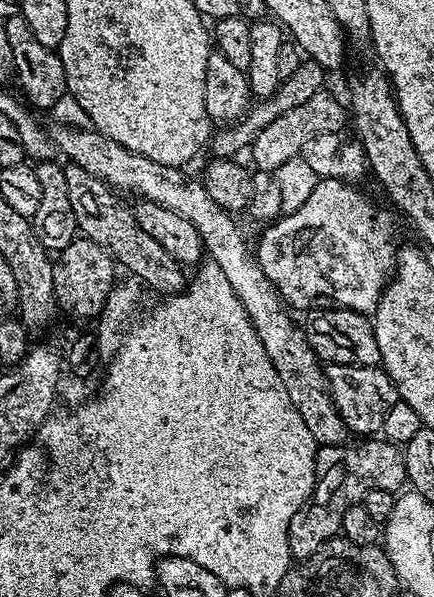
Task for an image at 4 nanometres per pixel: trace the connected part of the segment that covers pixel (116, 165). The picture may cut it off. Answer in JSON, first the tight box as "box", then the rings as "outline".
{"box":[50,124,350,446],"outline":[[[58,124],[55,125],[54,130],[51,129],[50,135],[51,140],[54,143],[57,151],[63,156],[63,154],[68,157],[68,160],[75,166],[82,167],[86,169],[86,172],[90,172],[91,175],[96,178],[100,178],[103,182],[107,183],[109,187],[118,189],[122,188],[124,190],[132,190],[140,195],[138,195],[143,201],[153,202],[154,204],[162,204],[163,206],[168,206],[174,212],[178,212],[178,216],[182,216],[182,220],[190,220],[190,224],[194,224],[194,228],[198,232],[198,236],[202,240],[202,244],[204,245],[204,249],[206,251],[207,257],[211,259],[211,261],[216,262],[218,264],[218,268],[222,268],[222,272],[226,272],[226,280],[230,280],[230,284],[234,288],[234,292],[238,296],[238,300],[242,300],[242,304],[246,308],[246,312],[248,313],[248,319],[252,322],[252,327],[256,329],[258,332],[258,336],[262,340],[262,344],[266,348],[266,352],[270,356],[270,360],[274,364],[274,368],[278,368],[278,376],[282,376],[282,384],[286,384],[286,392],[290,392],[290,400],[294,404],[294,408],[298,408],[298,412],[302,416],[302,420],[306,420],[306,428],[310,428],[310,436],[314,436],[314,440],[320,446],[339,446],[341,444],[347,443],[350,438],[350,431],[346,423],[342,420],[342,416],[339,412],[336,411],[336,405],[332,402],[332,396],[330,393],[330,387],[326,381],[326,370],[322,365],[319,358],[317,358],[314,351],[310,348],[310,344],[306,340],[306,336],[304,335],[303,329],[298,325],[297,319],[296,322],[291,318],[290,315],[287,314],[289,311],[286,309],[286,303],[283,298],[280,297],[280,293],[276,290],[275,286],[273,286],[272,281],[265,276],[262,272],[262,268],[260,267],[259,262],[256,261],[255,253],[250,251],[250,244],[248,246],[247,242],[244,240],[243,234],[240,232],[240,226],[235,222],[233,215],[229,213],[229,211],[224,210],[218,204],[214,204],[214,200],[210,200],[210,192],[206,192],[204,188],[203,181],[197,180],[196,182],[192,178],[187,178],[186,175],[183,174],[182,171],[179,170],[179,165],[169,164],[167,161],[159,162],[158,160],[154,160],[150,157],[138,156],[137,153],[130,152],[129,149],[122,148],[120,144],[118,144],[114,140],[110,140],[102,133],[98,133],[96,130],[91,128],[76,128],[69,125]]]}

